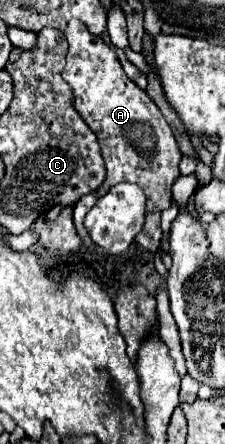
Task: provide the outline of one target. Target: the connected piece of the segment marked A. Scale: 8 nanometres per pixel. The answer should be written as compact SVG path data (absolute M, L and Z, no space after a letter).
M69 20L65 38L69 42L69 52L63 78L73 88L73 104L77 112L101 144L107 168L105 182L99 190L105 194L113 184L139 184L147 196L147 210L163 212L171 206L171 186L181 176L181 152L169 124L155 102L149 100L147 92L127 78L115 50L111 50L99 36L93 36L81 20Z

